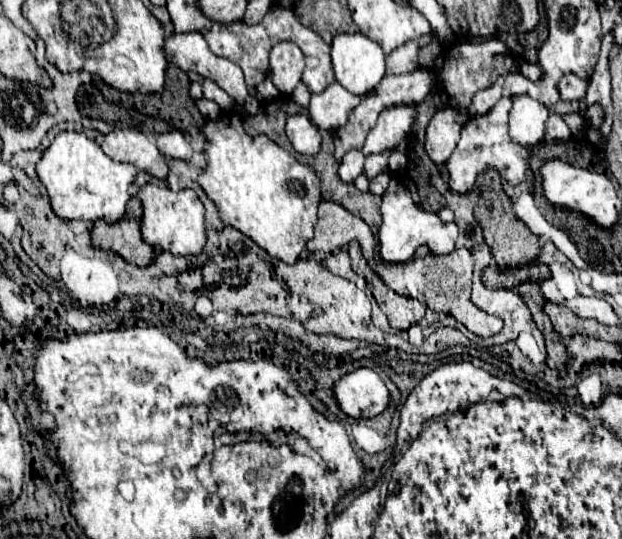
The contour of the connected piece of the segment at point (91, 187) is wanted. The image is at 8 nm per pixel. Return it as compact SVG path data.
M61 131L41 155L37 163L39 181L45 185L53 213L61 219L105 219L115 223L123 217L129 201L129 185L133 183L137 169L129 163L119 163L107 157L101 147L79 131Z

